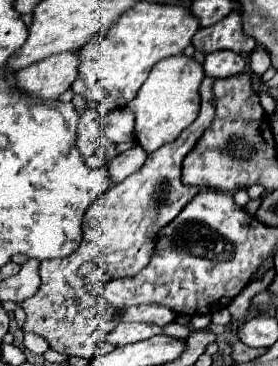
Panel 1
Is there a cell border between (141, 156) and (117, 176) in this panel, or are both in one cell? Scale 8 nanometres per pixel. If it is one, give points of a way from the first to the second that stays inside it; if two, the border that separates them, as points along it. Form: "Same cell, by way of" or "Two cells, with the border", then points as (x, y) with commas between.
Same cell, by way of (128, 164)

